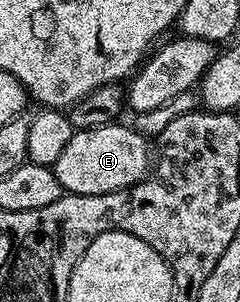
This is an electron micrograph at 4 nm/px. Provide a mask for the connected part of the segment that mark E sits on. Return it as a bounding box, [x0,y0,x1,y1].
[53,122,153,196]

